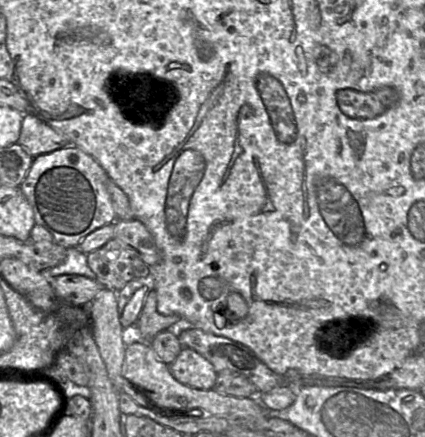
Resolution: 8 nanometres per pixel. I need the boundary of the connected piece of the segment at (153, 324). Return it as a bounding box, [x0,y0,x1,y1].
[135,289,181,342]

